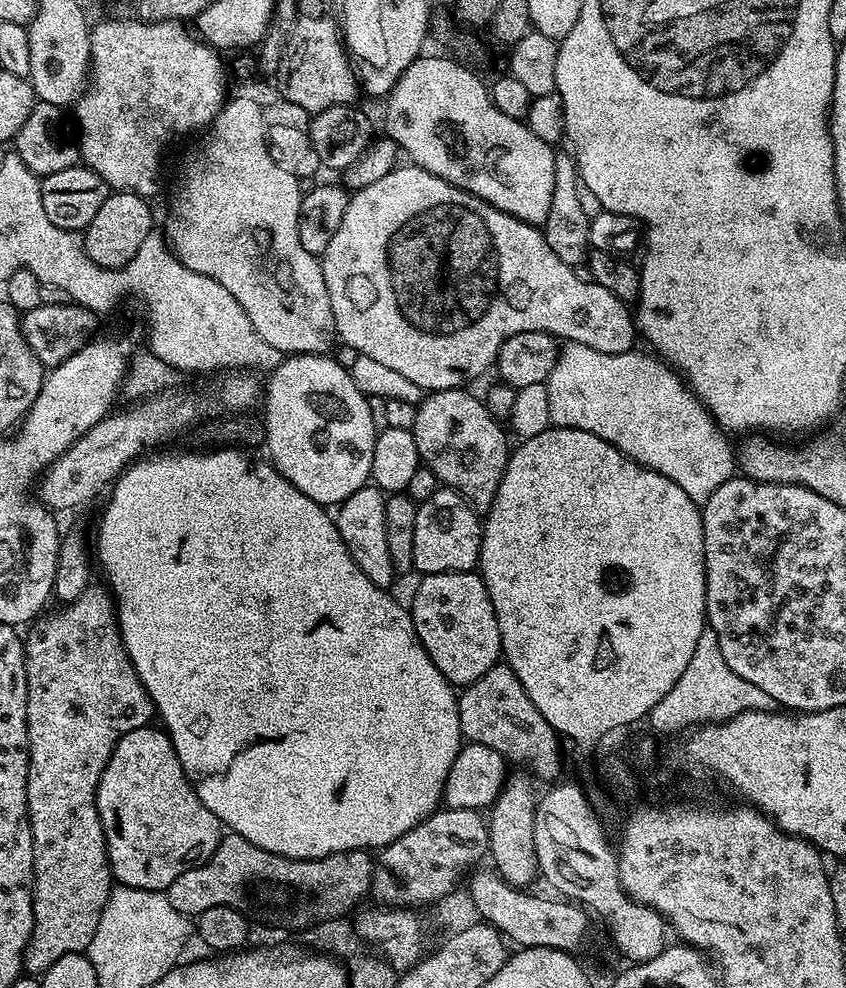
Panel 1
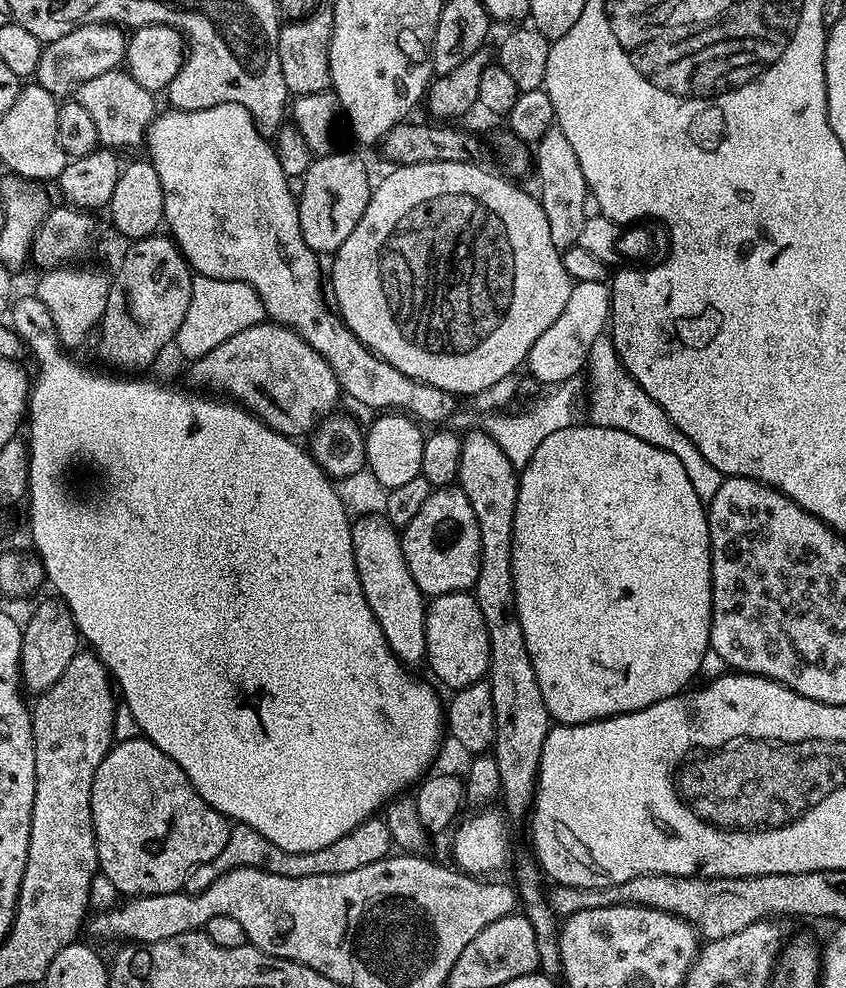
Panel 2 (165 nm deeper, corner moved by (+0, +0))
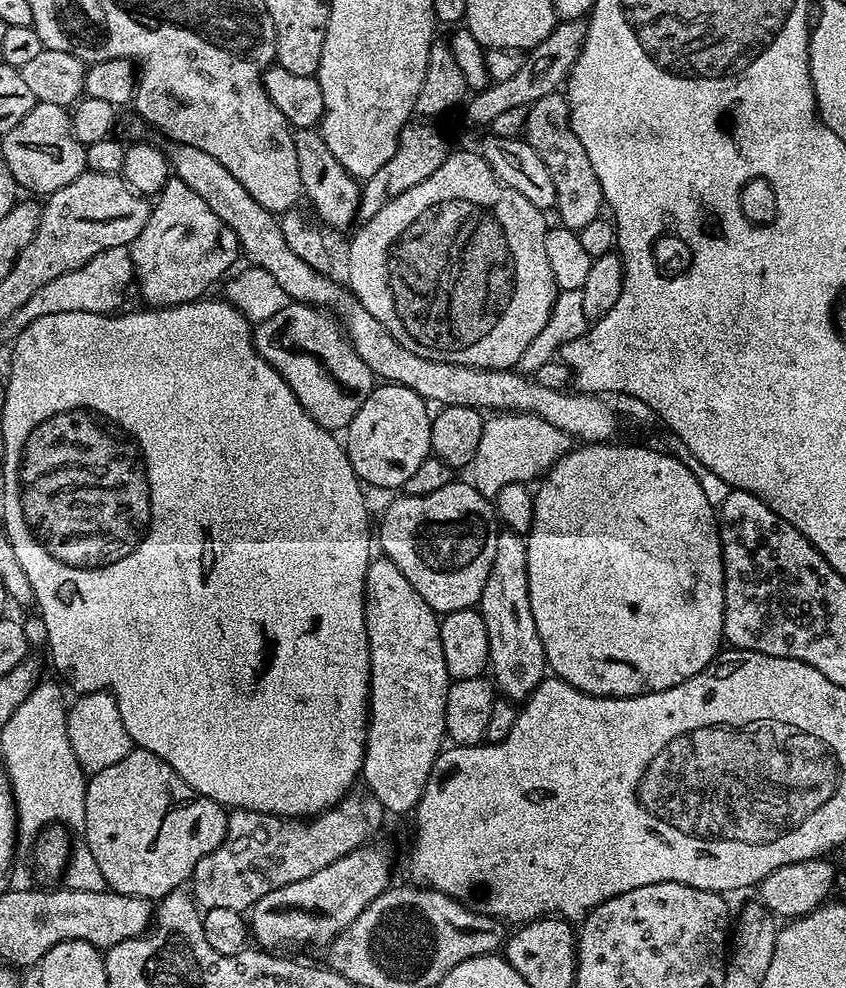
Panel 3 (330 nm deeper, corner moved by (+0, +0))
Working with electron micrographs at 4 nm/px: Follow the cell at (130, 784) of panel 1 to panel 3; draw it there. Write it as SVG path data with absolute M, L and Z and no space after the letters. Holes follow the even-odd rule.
M133 747L122 761L87 777L86 814L82 829L83 843L102 869L102 878L111 891L159 902L165 896L183 889L191 881L194 866L206 858L226 838L228 812L224 805L198 794L158 754Z

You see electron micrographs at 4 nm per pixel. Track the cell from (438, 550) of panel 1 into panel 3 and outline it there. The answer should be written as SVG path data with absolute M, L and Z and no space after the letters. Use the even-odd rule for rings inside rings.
M453 482L442 486L442 490L434 490L434 494L426 494L425 496L405 496L403 494L397 496L397 500L385 510L384 517L380 520L380 528L378 524L379 551L388 556L390 562L394 562L394 566L398 566L398 570L402 570L406 582L410 582L410 586L414 586L414 590L418 590L418 594L422 594L424 601L438 614L476 608L482 598L482 589L486 587L486 578L490 578L490 566L494 566L494 550L498 550L498 534L502 531L502 524L498 519L493 501L489 497L478 494L478 490L468 482L464 482L464 484Z

